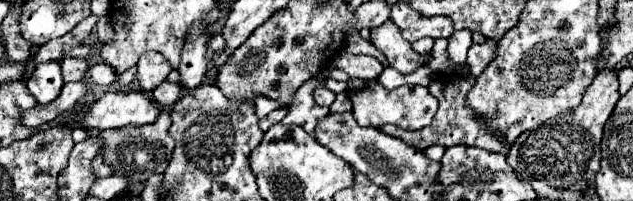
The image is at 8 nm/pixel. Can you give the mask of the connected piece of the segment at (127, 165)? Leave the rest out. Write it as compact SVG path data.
M161 110L157 122L145 124L145 126L125 126L119 130L105 130L99 134L103 140L105 150L105 162L113 166L115 176L125 176L133 182L145 182L151 174L159 174L169 164L171 152L175 148L175 140L169 136L171 116L167 110Z

